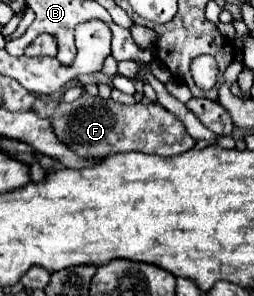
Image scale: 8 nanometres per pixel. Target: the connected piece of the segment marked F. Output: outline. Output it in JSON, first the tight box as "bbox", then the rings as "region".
{"bbox":[31,92,195,158],"region":[[[83,92],[71,104],[35,98],[31,110],[39,112],[41,116],[53,118],[55,134],[59,136],[59,140],[69,144],[75,152],[79,152],[79,156],[103,158],[129,150],[159,156],[175,156],[195,146],[195,140],[187,134],[183,122],[175,114],[165,110],[159,102],[139,102],[133,106],[123,106],[115,100],[103,100],[99,96],[89,96],[87,92]]]}

